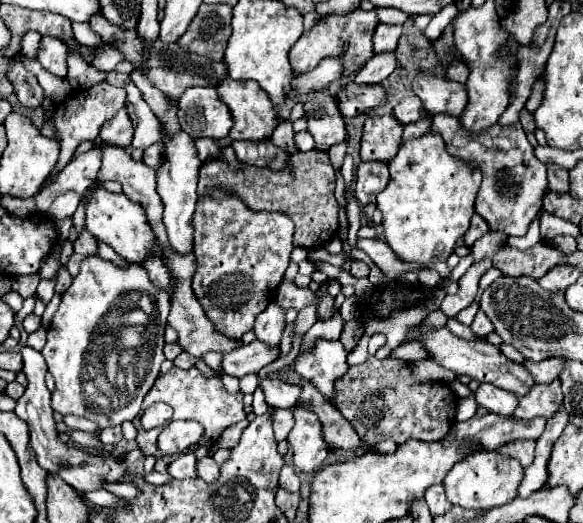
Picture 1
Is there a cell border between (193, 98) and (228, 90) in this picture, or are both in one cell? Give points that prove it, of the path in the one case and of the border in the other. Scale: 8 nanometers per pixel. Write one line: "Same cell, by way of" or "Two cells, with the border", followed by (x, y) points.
Two cells, with the border (215, 140), (227, 137), (230, 129), (234, 126), (232, 114), (228, 106), (223, 101), (220, 101), (216, 88)

